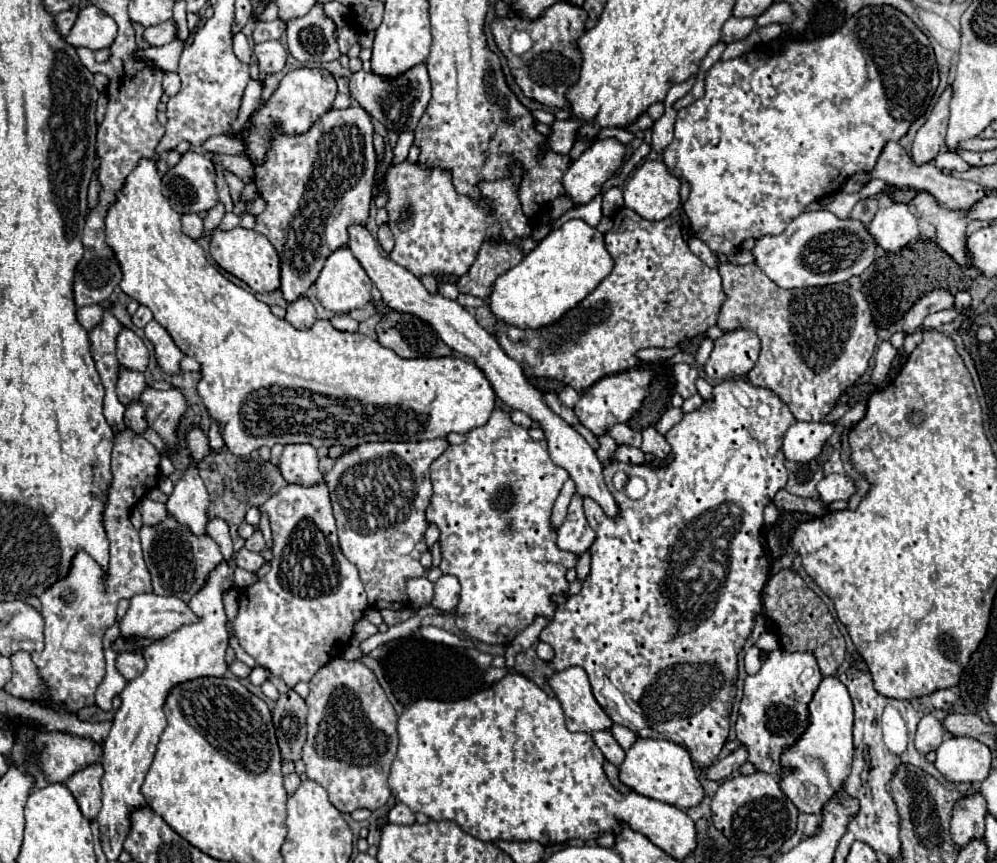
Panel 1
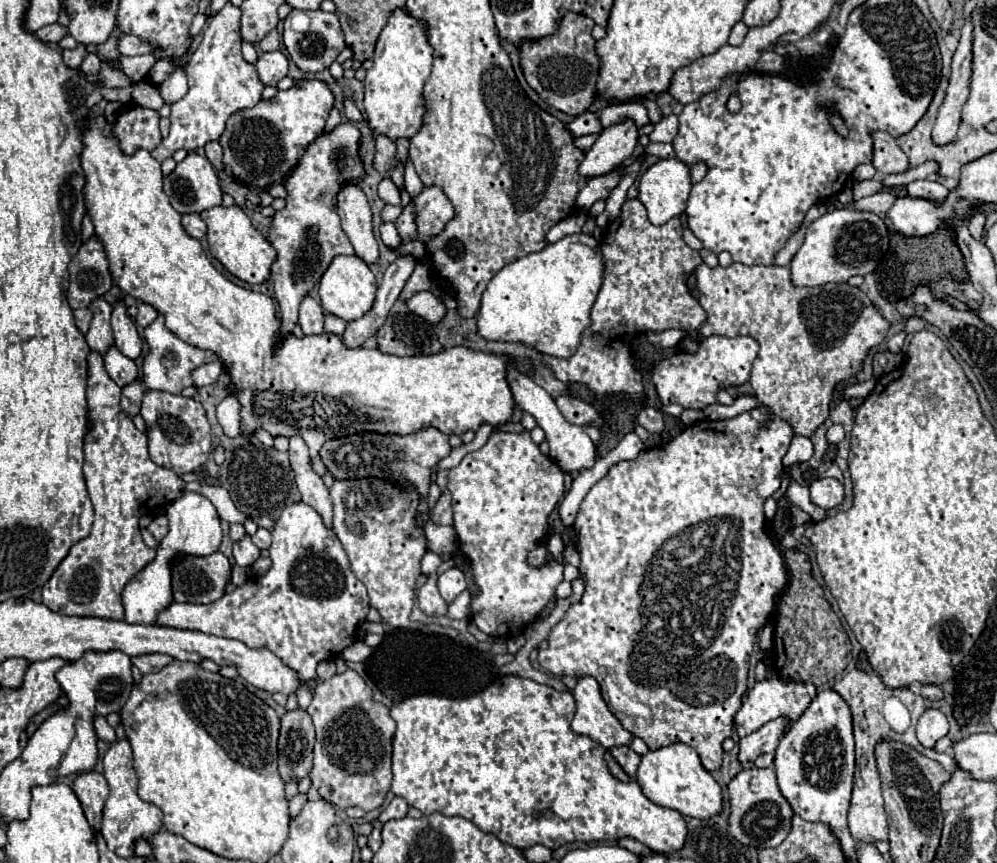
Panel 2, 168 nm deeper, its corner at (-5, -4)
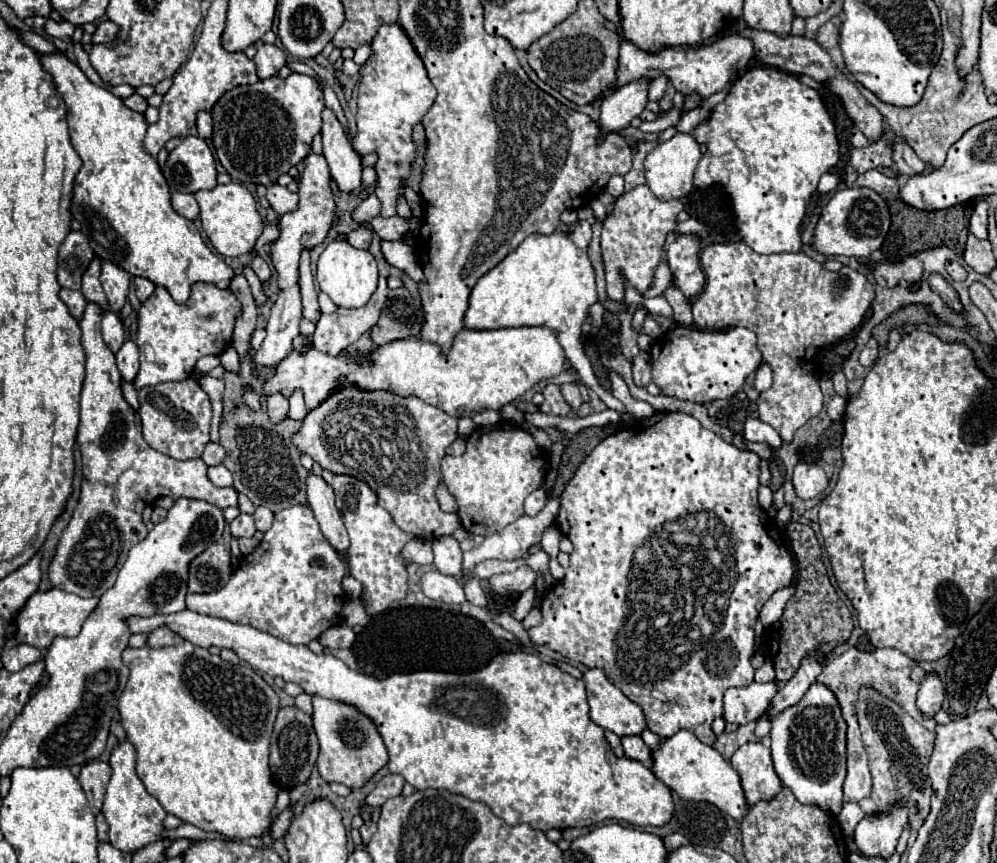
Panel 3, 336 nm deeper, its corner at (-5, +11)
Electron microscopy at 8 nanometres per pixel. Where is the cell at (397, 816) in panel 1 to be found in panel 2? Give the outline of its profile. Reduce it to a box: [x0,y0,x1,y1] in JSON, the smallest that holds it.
[380,798,408,824]

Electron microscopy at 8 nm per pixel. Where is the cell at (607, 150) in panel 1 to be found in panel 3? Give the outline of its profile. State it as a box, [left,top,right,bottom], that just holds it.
[600,79,652,133]

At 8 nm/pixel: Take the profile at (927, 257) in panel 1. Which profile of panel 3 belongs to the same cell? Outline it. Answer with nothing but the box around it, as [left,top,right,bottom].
[882,197,974,261]

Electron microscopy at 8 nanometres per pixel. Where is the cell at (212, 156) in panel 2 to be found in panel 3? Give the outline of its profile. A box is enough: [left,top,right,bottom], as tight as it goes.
[196,111,212,139]

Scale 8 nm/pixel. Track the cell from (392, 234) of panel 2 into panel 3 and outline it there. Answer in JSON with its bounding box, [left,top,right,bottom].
[350,23,436,217]

